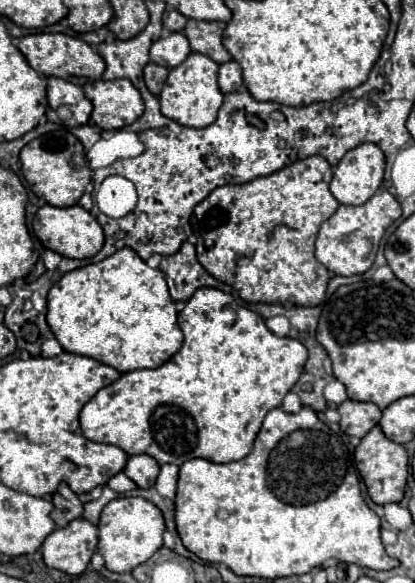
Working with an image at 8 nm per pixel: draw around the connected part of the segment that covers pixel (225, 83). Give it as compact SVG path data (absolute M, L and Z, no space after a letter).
M229 61L223 63L219 69L219 87L223 93L233 93L243 85L243 77L241 77L241 67L237 61Z

